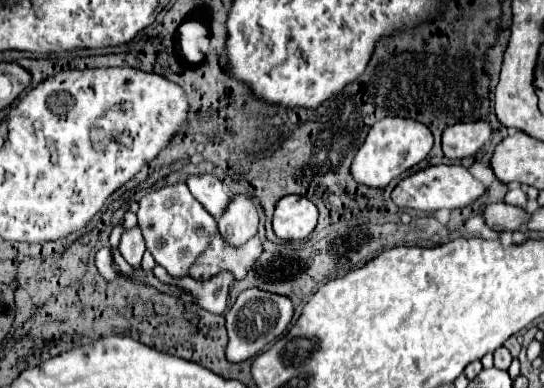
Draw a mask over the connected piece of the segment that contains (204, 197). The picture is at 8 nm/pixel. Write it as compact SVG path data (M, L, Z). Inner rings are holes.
M197 174L187 178L189 192L203 204L203 208L217 218L221 210L225 210L225 202L229 200L229 194L223 188L223 182L213 174Z

